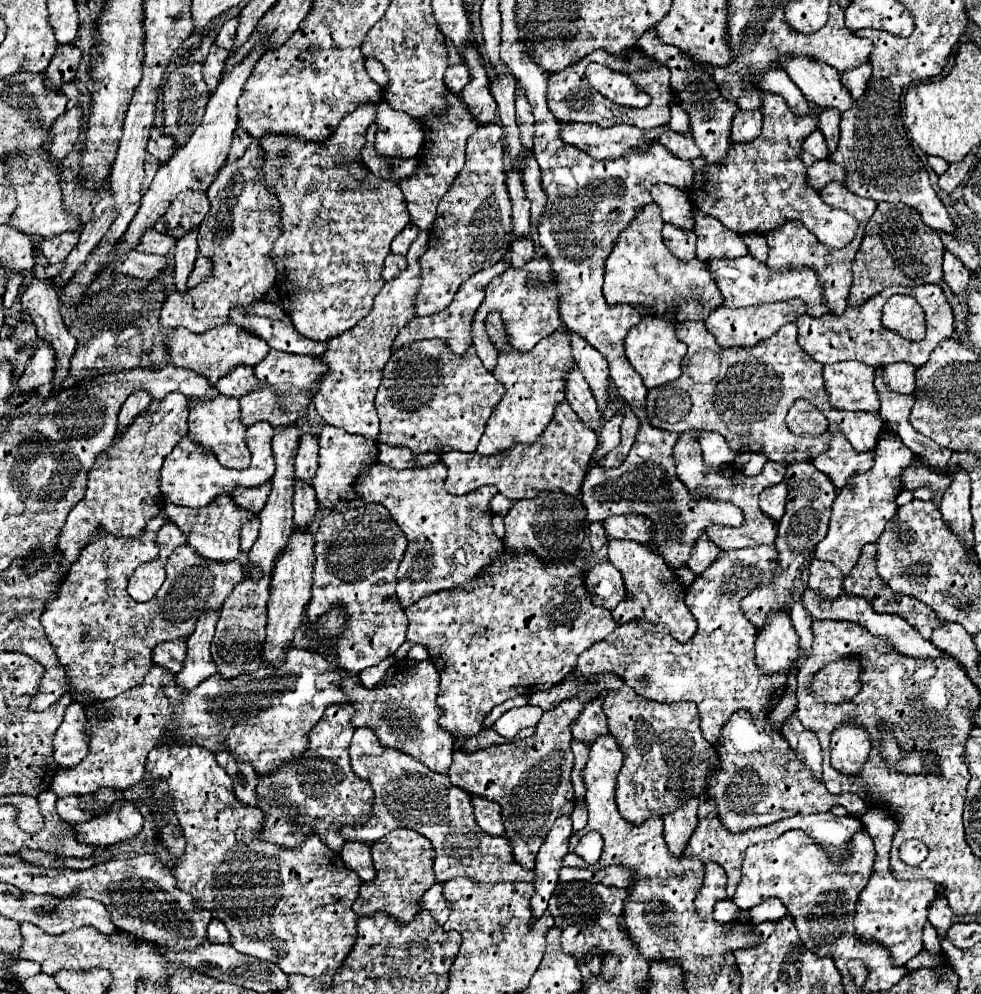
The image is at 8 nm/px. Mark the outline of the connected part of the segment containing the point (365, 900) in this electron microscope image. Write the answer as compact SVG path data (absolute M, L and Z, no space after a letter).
M398 829L378 839L372 845L376 877L372 881L362 883L360 895L352 905L354 913L370 915L376 911L386 911L394 915L398 921L410 921L420 911L422 895L436 883L436 877L432 871L434 857L436 853L432 843L424 835L410 829Z

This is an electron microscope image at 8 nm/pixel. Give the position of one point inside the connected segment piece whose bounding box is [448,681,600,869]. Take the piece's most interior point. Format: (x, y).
(530, 780)

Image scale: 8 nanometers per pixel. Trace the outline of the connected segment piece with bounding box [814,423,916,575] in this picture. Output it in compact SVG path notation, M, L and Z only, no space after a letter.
M890 423L884 425L884 431L874 447L874 465L866 473L856 473L850 477L850 483L838 491L838 497L832 505L832 517L828 535L816 545L816 559L834 563L842 575L850 575L854 563L858 561L860 547L866 543L876 543L882 535L886 521L890 521L896 511L896 497L902 491L902 471L916 459L916 455L902 443L898 433Z

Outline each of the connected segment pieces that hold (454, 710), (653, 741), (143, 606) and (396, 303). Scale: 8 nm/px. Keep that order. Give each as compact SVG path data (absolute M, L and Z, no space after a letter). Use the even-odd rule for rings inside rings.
M506 545L476 579L420 599L406 609L406 617L408 633L396 657L402 659L416 643L428 647L430 661L440 673L438 707L442 709L442 717L438 723L452 735L466 737L482 729L482 721L492 707L516 695L532 695L548 685L560 683L592 643L606 639L616 629L610 611L592 603L584 575L574 561L544 561L530 549L512 553Z
M622 685L604 697L610 733L624 751L624 765L616 783L616 803L624 819L642 823L650 813L666 815L678 807L682 795L702 795L706 789L706 767L710 767L712 745L702 737L694 703L659 703Z
M160 511L160 515L146 525L146 535L132 541L96 535L94 541L84 547L78 563L70 567L58 595L46 603L42 627L60 665L68 673L76 701L82 705L94 699L112 699L142 683L152 663L152 649L160 641L188 637L198 615L208 609L220 609L232 589L246 579L242 565L236 561L214 563L194 555L186 545L168 557L164 567L166 581L158 593L146 603L134 601L126 593L126 581L138 565L158 559L154 539L162 523L166 523L166 515ZM76 639L80 641L78 647Z
M420 231L418 239L408 249L408 267L400 271L398 277L386 281L386 285L376 295L372 311L358 323L354 329L330 337L326 341L326 351L320 355L320 361L328 367L328 371L318 381L318 391L314 393L314 407L318 415L348 433L358 433L370 439L378 437L378 415L374 407L376 389L382 379L382 369L390 359L390 347L394 337L402 327L406 327L416 317L416 295L422 285L420 273L420 257L428 247L428 233Z

